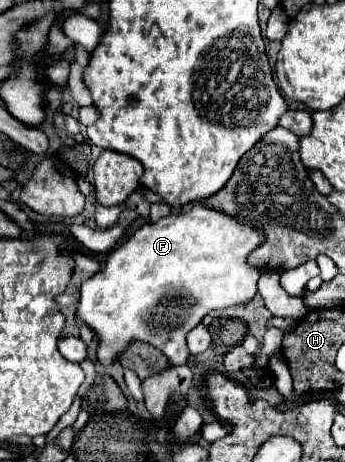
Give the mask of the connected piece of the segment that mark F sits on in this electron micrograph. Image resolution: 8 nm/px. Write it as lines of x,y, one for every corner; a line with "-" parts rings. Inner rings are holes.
195,206
189,214
169,214
167,218
161,218
159,222
155,224
145,224
143,228
139,228
123,246
115,248
109,252
107,256
107,264
101,272
97,272
93,278
89,278
83,286
81,286
81,300
79,300
79,306
77,306
77,318
81,322
85,322
87,326
91,326
97,334
99,334
99,350
97,350
97,358
101,364
111,364
115,358
119,358
119,354
125,350
125,346
133,340
143,340
143,342
149,342
153,344
155,348
159,348
163,354
167,354
167,360
173,364
173,366
181,366
181,364
187,364
189,360
189,350
187,350
187,344
185,344
185,336
189,330
193,330
207,312
215,310
215,308
225,308
225,306
233,306
233,304
243,304
243,302
249,302
255,292
257,292
257,280
261,276
261,270
257,268
251,268
247,266
247,254
259,246
263,242
263,236
259,232
255,232
251,226
223,214
223,212
217,212
217,210
209,210
209,208
203,208
203,206
-
173,302
177,302
177,308
185,310
185,312
173,312

